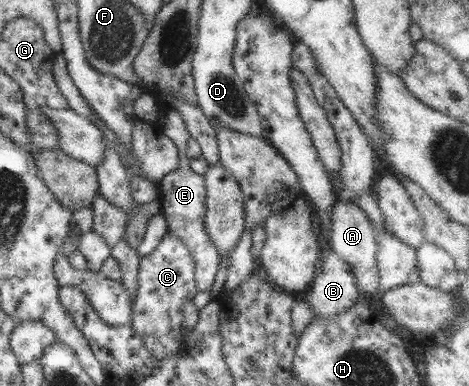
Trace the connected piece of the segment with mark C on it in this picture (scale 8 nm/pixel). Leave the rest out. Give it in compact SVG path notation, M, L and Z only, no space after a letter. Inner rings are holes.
M166 234L153 253L140 258L137 282L131 326L142 336L145 348L152 352L154 360L157 360L158 363L162 358L167 358L179 350L179 346L185 340L185 335L189 334L199 321L200 310L195 307L193 302L198 294L197 285L195 285L195 261L180 238Z

